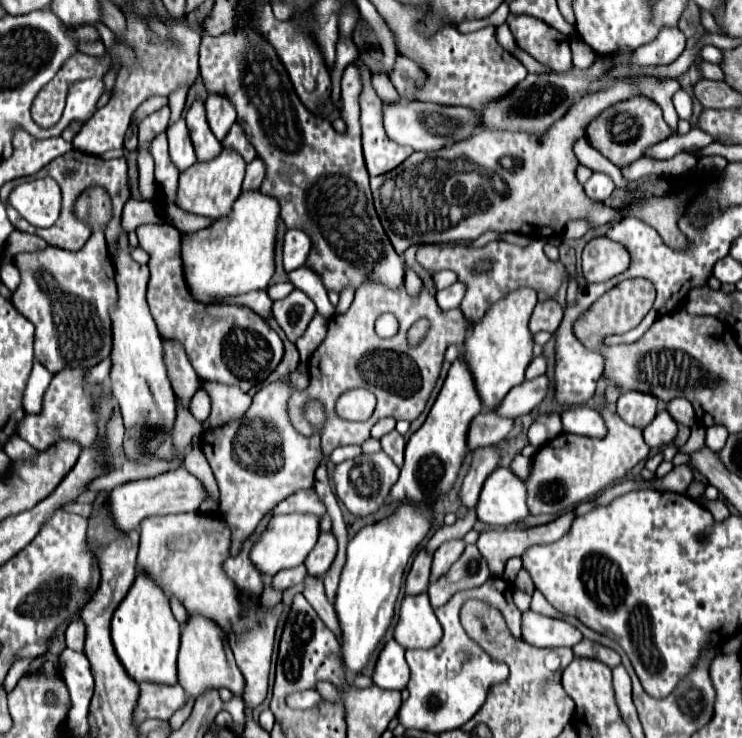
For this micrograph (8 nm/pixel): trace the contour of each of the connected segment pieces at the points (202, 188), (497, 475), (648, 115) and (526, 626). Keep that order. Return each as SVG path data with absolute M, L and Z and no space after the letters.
M222 148L222 152L208 160L208 162L196 162L188 170L180 174L180 186L178 186L178 206L186 212L194 212L200 216L220 218L226 216L234 204L234 200L242 192L242 178L244 178L246 162L236 150Z
M496 468L480 492L476 506L478 520L490 526L508 526L530 516L526 506L524 480L520 480L510 468Z
M636 96L636 98L624 100L616 106L606 108L586 128L588 144L592 148L596 148L602 156L606 156L612 164L616 164L618 168L624 168L624 166L636 162L638 158L642 158L646 154L646 150L650 146L658 144L660 140L666 140L668 136L672 136L672 130L662 118L662 108L646 96Z
M532 610L522 614L522 638L524 642L538 648L556 648L556 646L574 646L582 640L576 626L560 620L536 614Z

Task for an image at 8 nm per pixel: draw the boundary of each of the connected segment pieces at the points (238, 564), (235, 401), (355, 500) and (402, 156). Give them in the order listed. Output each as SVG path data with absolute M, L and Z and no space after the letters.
M272 510L260 520L260 524L256 526L254 534L250 534L250 538L244 540L240 554L234 556L234 558L228 558L228 560L224 562L224 570L226 570L226 574L228 574L236 584L240 584L242 592L262 594L260 570L258 570L258 568L254 566L254 562L250 560L250 550L252 550L252 546L260 540L260 536L264 534L264 530L266 530L270 518L272 518Z
M210 382L210 384L202 384L202 388L206 388L212 398L212 414L202 424L204 432L220 428L224 424L230 424L232 420L242 418L244 412L252 404L252 398L234 386Z
M380 450L376 454L360 454L352 460L338 464L334 468L332 480L334 480L336 496L344 502L344 506L356 516L368 516L382 506L390 488L398 480L398 474L400 474L400 468L392 462L392 458L388 458L388 454Z
M362 64L362 80L364 90L360 94L360 124L362 124L362 148L364 148L364 160L370 176L386 174L388 170L394 170L400 166L414 150L408 146L400 146L392 142L382 126L382 110L380 110L380 98L370 86L370 70Z

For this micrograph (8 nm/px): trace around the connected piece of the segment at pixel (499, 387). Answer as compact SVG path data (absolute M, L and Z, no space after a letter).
M514 290L504 300L488 310L488 314L472 328L470 336L466 338L462 352L464 362L472 374L476 392L484 404L484 410L492 412L510 388L524 382L524 370L532 360L532 336L528 332L528 320L536 306L536 292L534 290Z

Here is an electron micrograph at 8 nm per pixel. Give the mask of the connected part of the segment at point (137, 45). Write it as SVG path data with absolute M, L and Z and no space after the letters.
M128 18L126 32L115 33L116 46L107 50L106 55L96 57L76 54L70 60L66 60L66 64L60 68L60 72L38 92L38 96L32 104L32 118L36 120L36 124L40 124L42 128L50 128L58 122L58 118L62 116L62 108L64 108L64 102L60 102L60 96L58 96L58 92L62 92L60 82L72 82L74 70L80 70L80 80L86 80L86 78L92 78L92 76L102 76L112 68L116 56L120 56L122 58L122 68L120 68L120 74L118 74L116 84L114 84L115 94L104 108L100 108L82 126L82 130L74 138L74 148L82 150L86 154L94 154L94 156L100 156L100 154L104 154L108 150L114 150L114 148L122 148L124 132L130 126L134 110L146 100L144 96L156 96L156 94L158 96L168 96L180 84L194 84L194 80L198 76L200 34L196 30L192 30L186 22L164 20L164 24L170 28L170 32L174 32L174 38L178 40L178 46L174 46L172 42L162 42L156 34L152 34L148 30L144 20Z

